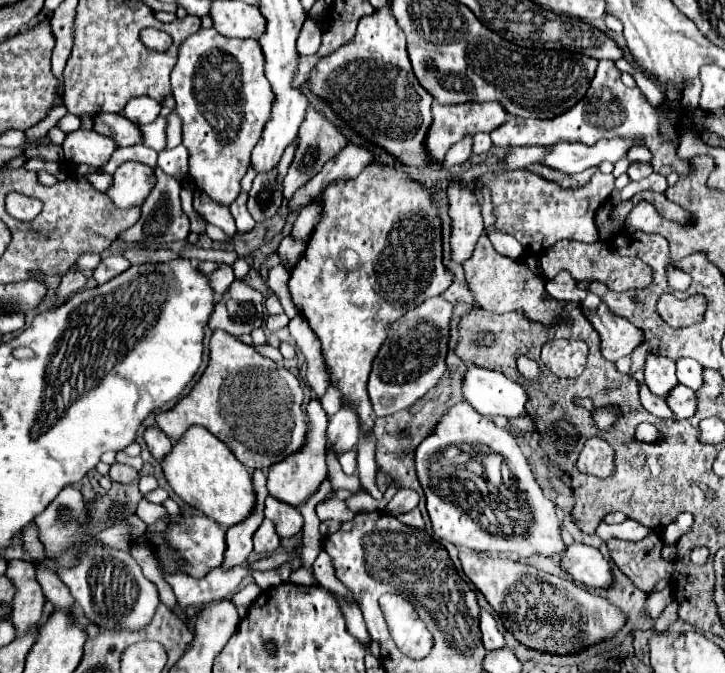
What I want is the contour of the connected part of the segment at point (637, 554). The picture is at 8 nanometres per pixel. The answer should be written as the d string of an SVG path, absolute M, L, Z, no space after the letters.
M647 535L637 543L611 539L606 545L615 565L645 593L651 593L659 581L673 577L675 563L661 559L663 541L659 535Z

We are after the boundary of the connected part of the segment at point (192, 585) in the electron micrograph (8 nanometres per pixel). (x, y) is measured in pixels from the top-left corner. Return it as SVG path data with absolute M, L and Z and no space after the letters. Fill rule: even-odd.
M213 569L207 577L195 579L183 573L167 573L163 571L165 581L173 587L178 605L183 605L183 610L189 606L202 606L211 601L227 599L231 591L235 591L241 579L247 575L247 569L231 569L231 573L223 573L223 569Z

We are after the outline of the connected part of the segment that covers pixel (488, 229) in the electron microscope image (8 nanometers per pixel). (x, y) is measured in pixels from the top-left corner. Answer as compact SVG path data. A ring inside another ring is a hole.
M489 187L481 189L481 197L483 197L483 219L485 219L485 235L489 237L493 249L505 257L511 259L519 259L524 256L524 248L515 241L513 235L509 233L501 233L495 225L495 215L493 215L493 207L491 207L491 195L489 195Z

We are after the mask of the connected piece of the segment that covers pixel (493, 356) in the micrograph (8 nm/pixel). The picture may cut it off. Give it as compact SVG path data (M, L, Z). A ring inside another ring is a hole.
M485 311L483 313L467 313L463 319L461 319L461 341L459 341L459 347L455 349L457 357L469 365L477 365L477 367L483 367L483 369L491 369L491 371L499 371L511 379L523 379L517 371L517 359L521 355L533 359L533 361L541 361L539 359L539 353L541 353L541 347L545 345L545 327L537 325L537 323L529 323L525 321L519 311L513 311L513 313L503 313L503 315L495 315L491 311ZM485 331L491 331L495 335L493 339L493 345L485 345L483 343L483 333Z

